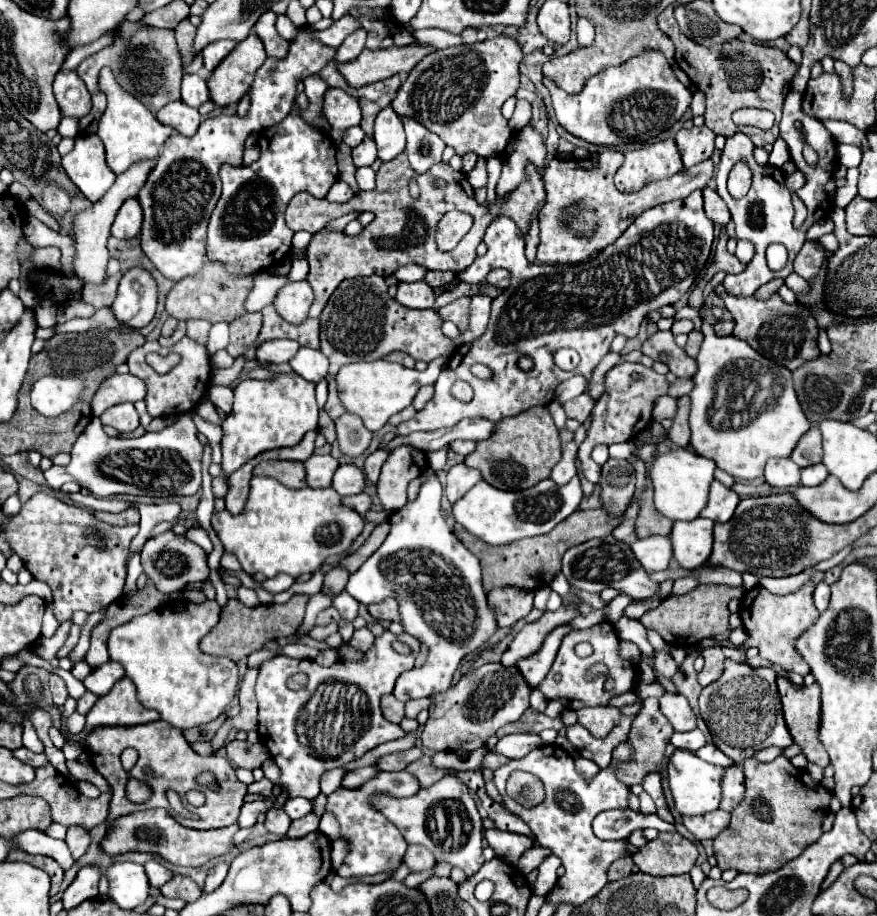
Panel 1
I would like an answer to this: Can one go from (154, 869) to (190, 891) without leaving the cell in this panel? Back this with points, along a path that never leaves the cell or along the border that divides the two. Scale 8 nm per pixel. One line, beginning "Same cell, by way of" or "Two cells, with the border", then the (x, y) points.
Two cells, with the border (159, 889), (161, 886), (163, 886), (163, 884), (166, 884), (174, 874)

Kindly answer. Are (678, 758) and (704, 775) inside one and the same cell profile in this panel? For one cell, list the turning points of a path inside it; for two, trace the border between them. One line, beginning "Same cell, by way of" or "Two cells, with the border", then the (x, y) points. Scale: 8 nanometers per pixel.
Same cell, by way of (690, 772)

